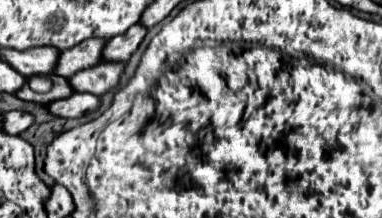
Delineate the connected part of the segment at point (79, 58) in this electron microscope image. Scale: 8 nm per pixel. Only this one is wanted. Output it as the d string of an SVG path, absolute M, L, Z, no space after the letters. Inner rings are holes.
M83 40L83 44L77 44L75 48L61 52L55 74L71 78L75 72L89 68L93 64L99 64L103 60L105 44L107 40Z

